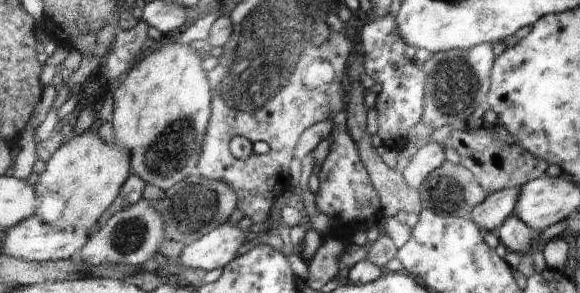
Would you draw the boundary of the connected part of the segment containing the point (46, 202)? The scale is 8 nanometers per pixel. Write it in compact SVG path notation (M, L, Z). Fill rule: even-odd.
M93 129L71 138L52 154L46 170L35 184L39 196L39 208L35 216L53 228L83 225L91 234L98 230L98 218L119 196L131 170L131 159L120 142L107 142Z

